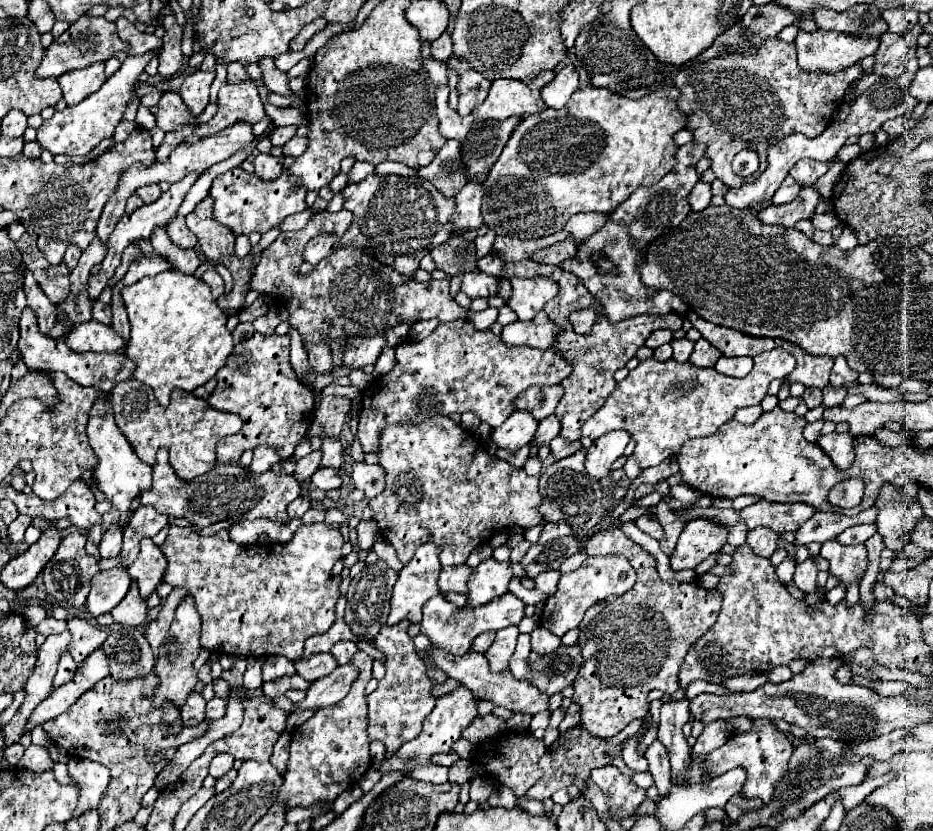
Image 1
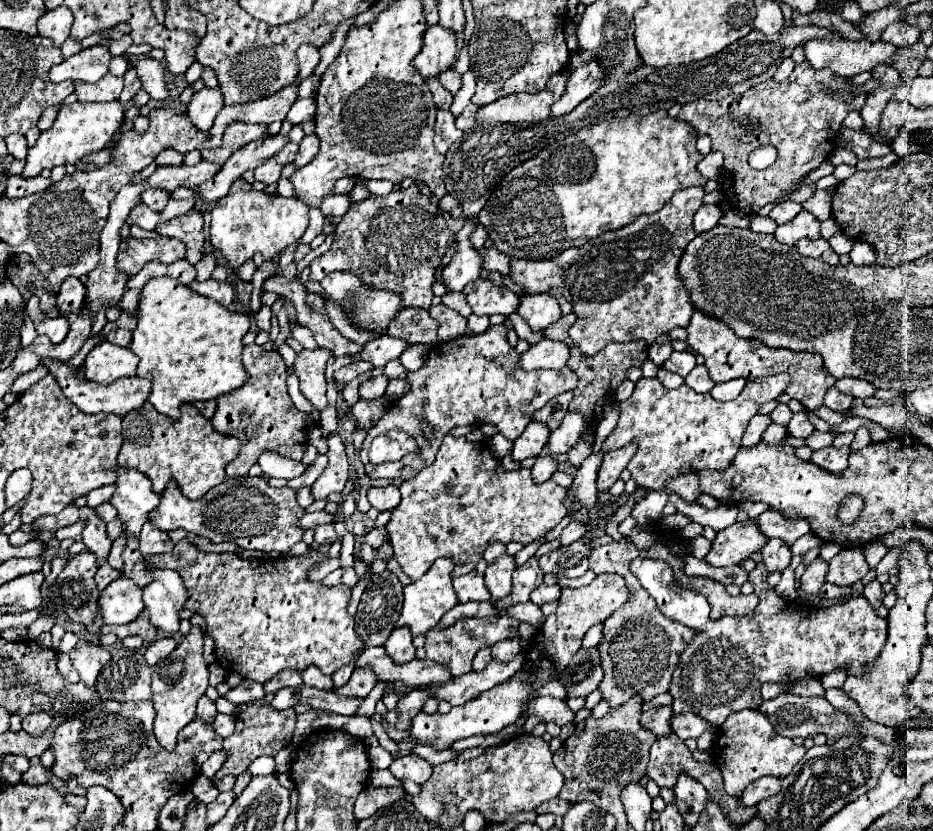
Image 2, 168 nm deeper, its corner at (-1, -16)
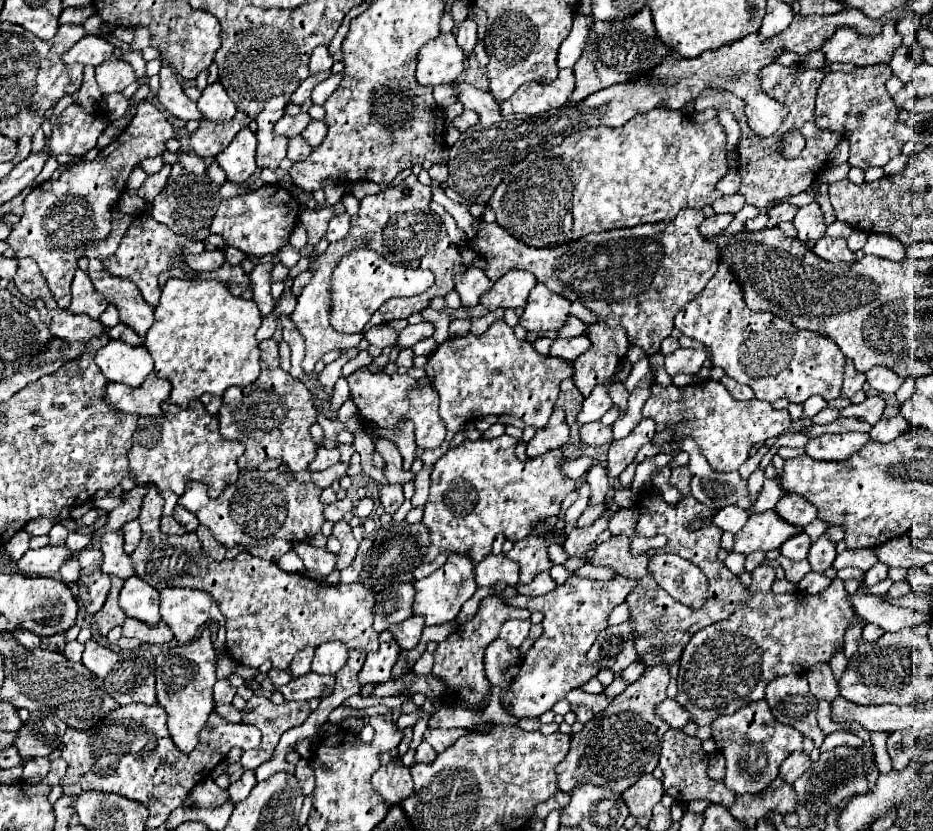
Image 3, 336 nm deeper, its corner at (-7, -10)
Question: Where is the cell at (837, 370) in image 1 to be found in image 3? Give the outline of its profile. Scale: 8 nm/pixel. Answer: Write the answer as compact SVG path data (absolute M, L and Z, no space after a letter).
M878 366L866 372L866 382L870 384L872 390L880 392L880 394L894 394L898 390L898 386L902 384L902 378L896 376L892 370Z

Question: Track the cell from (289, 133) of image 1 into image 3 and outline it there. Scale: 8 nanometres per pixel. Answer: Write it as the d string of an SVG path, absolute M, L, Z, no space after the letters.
M300 136L290 138L290 142L288 142L288 158L292 162L302 162L306 156L310 156L310 152L312 152L312 148L308 146L306 140L302 140Z

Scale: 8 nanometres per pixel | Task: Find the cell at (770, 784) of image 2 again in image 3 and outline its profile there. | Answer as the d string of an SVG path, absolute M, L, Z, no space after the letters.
M790 754L778 770L778 778L786 784L794 784L800 774L804 774L810 768L810 758L808 754Z

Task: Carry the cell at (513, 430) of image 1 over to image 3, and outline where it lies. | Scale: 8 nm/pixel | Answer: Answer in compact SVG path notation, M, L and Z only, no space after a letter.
M554 410L548 424L544 428L536 430L534 438L528 442L528 448L526 448L528 458L536 458L548 450L560 448L562 444L566 444L568 434L570 434L570 428L564 420L564 410Z

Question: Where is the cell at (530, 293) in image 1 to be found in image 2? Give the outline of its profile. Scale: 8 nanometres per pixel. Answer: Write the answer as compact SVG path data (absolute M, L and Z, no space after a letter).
M550 294L522 296L522 302L518 306L518 314L526 320L526 324L534 332L546 330L550 324L554 324L562 316L556 298Z

